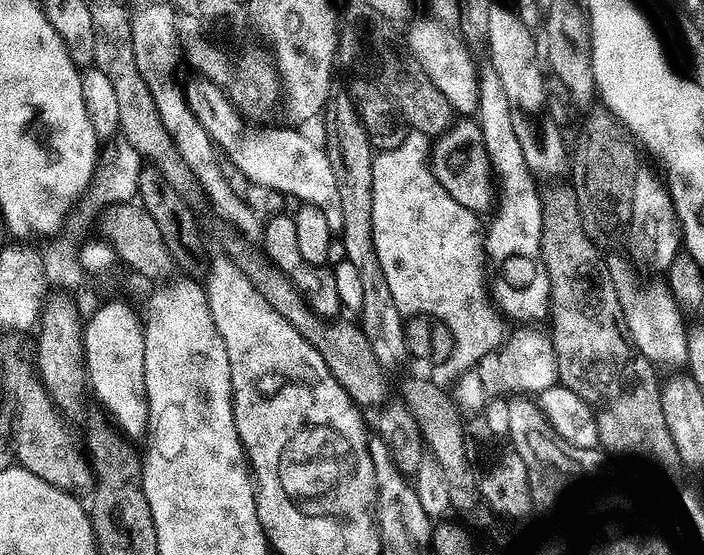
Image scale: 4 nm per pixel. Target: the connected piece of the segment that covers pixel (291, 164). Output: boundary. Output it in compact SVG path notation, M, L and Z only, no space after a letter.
M213 87L212 124L210 135L213 144L229 162L256 186L292 196L302 204L321 209L331 229L343 225L339 175L325 150L314 140L290 128L236 128L238 112L221 87Z

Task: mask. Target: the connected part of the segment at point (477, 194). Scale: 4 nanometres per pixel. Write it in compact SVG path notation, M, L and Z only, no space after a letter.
M456 118L430 144L430 167L434 178L454 201L477 214L494 204L494 177L489 169L486 146L480 125L472 118Z

